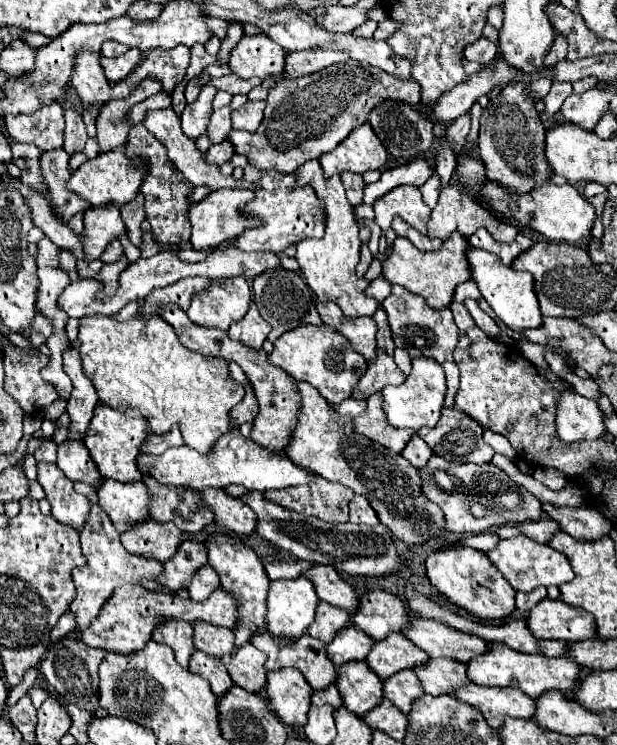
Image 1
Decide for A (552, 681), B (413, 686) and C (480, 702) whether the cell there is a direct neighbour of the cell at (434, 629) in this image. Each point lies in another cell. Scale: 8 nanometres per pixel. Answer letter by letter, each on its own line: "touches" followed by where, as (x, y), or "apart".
A: touches (479, 654)
B: apart
C: apart

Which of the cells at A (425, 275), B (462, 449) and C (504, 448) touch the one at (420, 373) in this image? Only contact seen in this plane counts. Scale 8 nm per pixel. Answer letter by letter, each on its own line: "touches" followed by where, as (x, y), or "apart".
A: apart
B: touches (434, 425)
C: apart

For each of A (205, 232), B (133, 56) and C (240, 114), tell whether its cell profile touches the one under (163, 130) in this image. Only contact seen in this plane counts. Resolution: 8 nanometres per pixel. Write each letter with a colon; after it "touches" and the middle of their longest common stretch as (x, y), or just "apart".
A: touches (232, 188)
B: apart
C: apart

